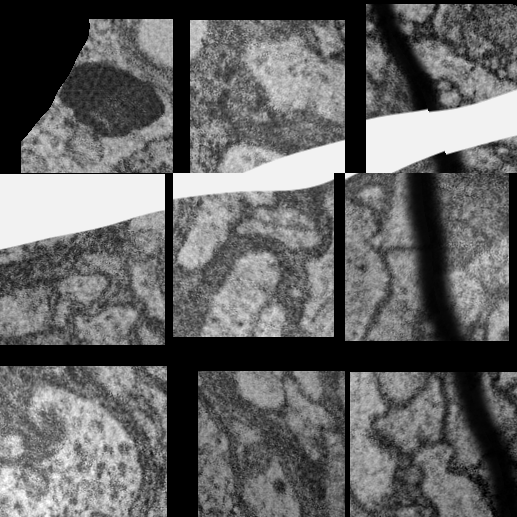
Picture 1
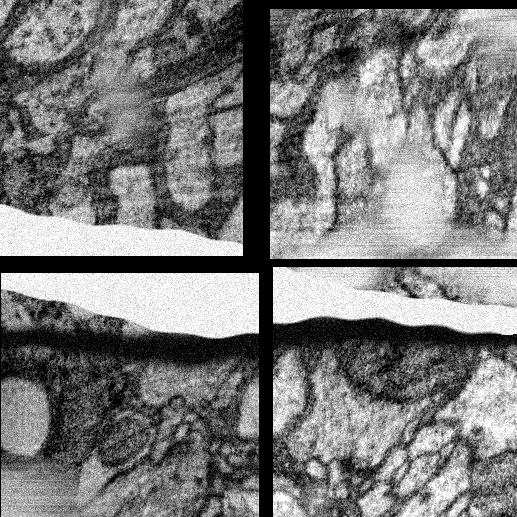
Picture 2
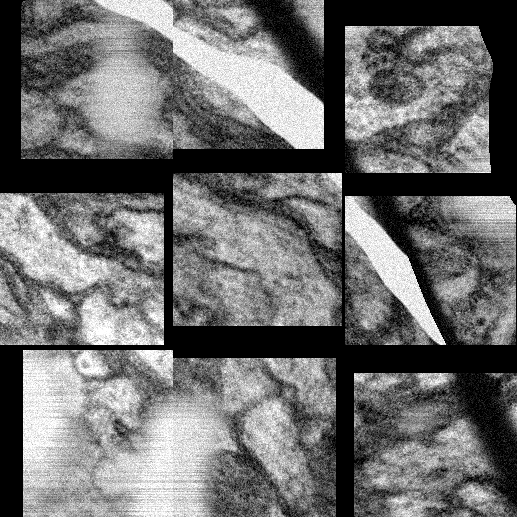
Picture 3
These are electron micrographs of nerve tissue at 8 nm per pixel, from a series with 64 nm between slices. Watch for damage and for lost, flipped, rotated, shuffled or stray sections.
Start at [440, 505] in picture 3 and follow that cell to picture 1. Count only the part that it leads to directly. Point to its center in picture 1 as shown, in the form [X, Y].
[375, 61]

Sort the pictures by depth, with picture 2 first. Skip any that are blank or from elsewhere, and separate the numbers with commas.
2, 1, 3

